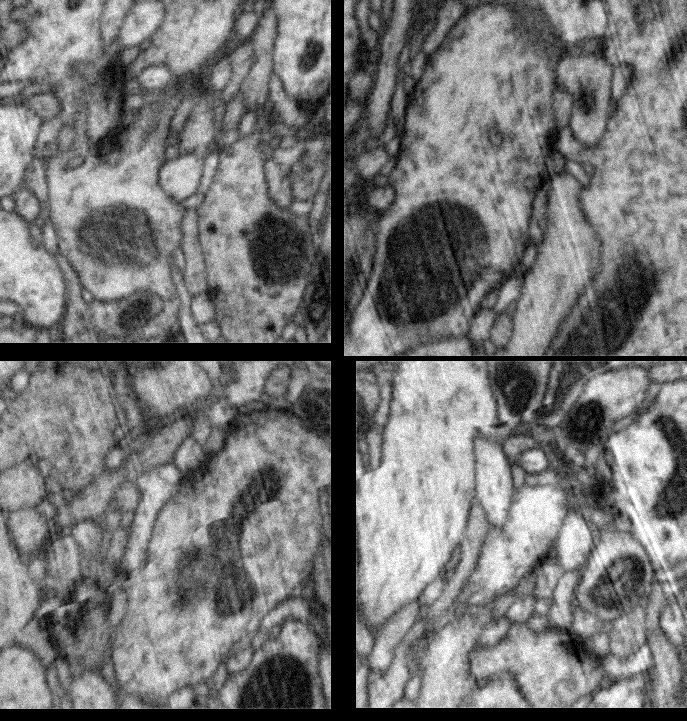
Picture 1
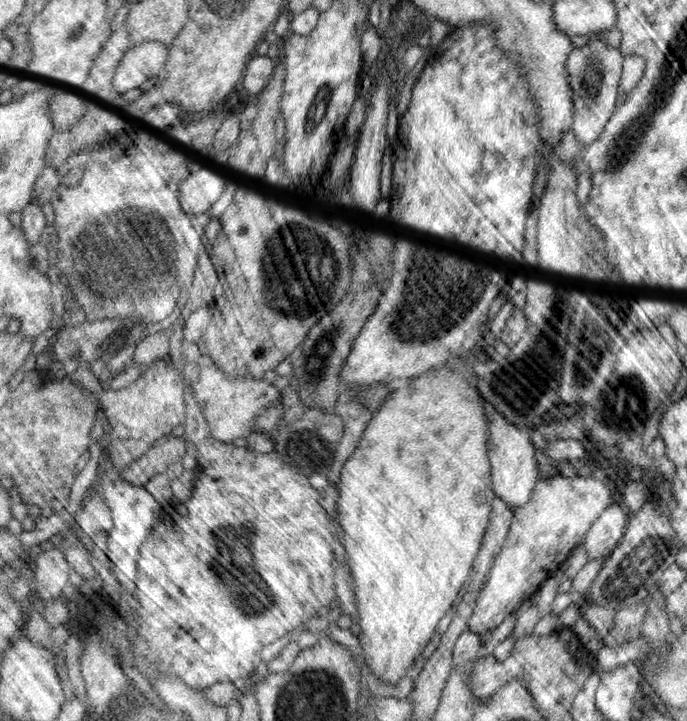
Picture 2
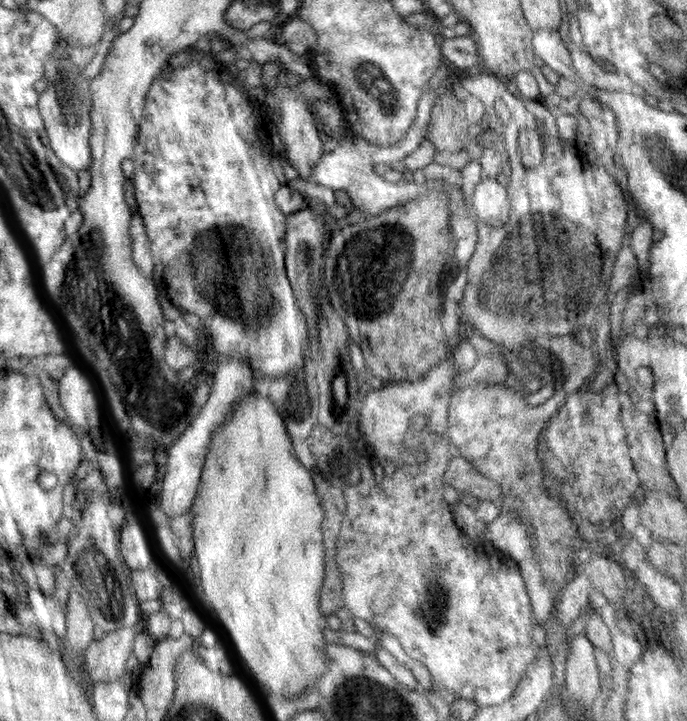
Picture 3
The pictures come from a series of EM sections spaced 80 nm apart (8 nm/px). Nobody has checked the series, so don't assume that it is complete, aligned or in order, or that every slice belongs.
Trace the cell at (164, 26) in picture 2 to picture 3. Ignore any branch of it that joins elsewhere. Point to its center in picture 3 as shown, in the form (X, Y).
(541, 6)

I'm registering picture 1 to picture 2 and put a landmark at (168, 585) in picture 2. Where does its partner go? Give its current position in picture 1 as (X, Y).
(152, 581)

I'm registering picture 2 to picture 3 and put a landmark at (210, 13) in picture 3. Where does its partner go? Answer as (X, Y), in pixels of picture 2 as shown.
(437, 5)

